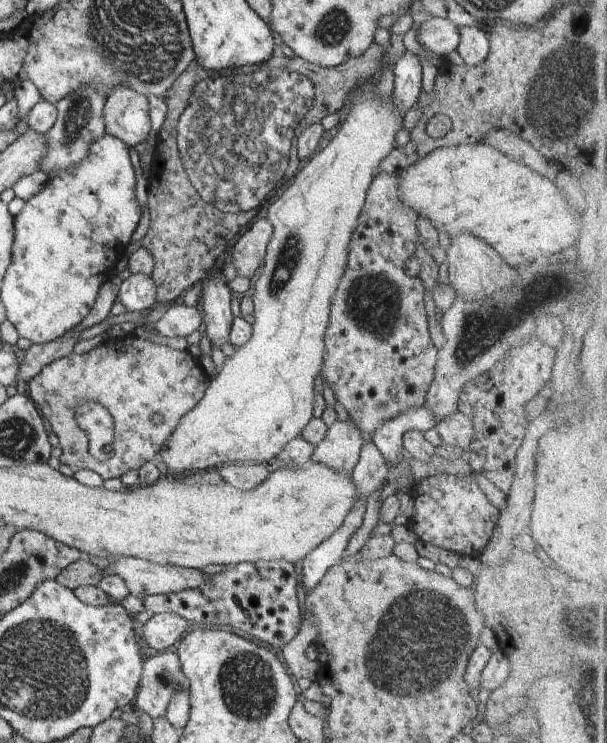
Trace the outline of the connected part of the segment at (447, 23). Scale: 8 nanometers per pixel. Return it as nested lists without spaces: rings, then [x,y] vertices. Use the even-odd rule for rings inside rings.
[[[434,17],[420,25],[416,39],[432,54],[438,54],[445,59],[449,52],[456,50],[460,42],[460,33],[458,27],[448,18]]]

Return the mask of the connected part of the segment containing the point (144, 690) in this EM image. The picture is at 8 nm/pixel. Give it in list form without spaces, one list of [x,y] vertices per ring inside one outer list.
[[[158,653],[144,659],[138,695],[132,707],[143,710],[153,720],[164,717],[181,688],[174,678],[180,672],[180,663],[176,653]]]

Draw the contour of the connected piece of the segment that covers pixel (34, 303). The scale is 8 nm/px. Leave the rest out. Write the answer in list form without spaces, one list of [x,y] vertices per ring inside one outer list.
[[[105,133],[98,140],[95,140],[88,149],[88,154],[72,169],[56,173],[49,178],[42,190],[26,201],[26,205],[18,215],[14,217],[14,242],[12,245],[12,262],[3,278],[1,288],[1,299],[3,300],[7,319],[14,324],[20,337],[28,338],[33,343],[47,343],[60,338],[68,330],[74,327],[91,312],[91,308],[96,302],[100,287],[114,275],[117,262],[126,254],[126,247],[130,243],[130,238],[138,226],[141,217],[140,202],[136,198],[136,170],[130,161],[129,146],[118,137]]]

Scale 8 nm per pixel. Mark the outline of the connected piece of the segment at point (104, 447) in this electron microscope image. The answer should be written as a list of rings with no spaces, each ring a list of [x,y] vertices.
[[[88,401],[77,408],[77,423],[87,434],[89,451],[95,459],[102,461],[114,440],[112,415],[100,403]]]

